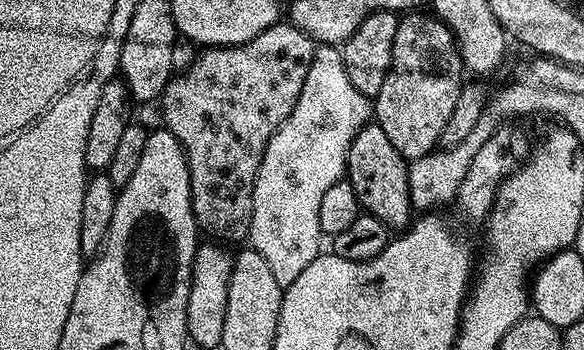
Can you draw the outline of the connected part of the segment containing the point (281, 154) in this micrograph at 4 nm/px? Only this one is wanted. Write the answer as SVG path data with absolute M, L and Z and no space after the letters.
M321 45L314 50L311 69L307 73L307 81L303 81L303 89L295 101L295 109L277 126L277 131L267 141L267 149L263 153L263 161L259 165L259 173L253 186L253 212L247 243L252 250L267 261L275 281L284 289L322 254L323 236L319 229L319 204L331 185L346 178L345 166L351 145L359 133L359 129L370 122L370 96L359 93L355 85L351 85L351 77L347 77L345 56L336 46Z

